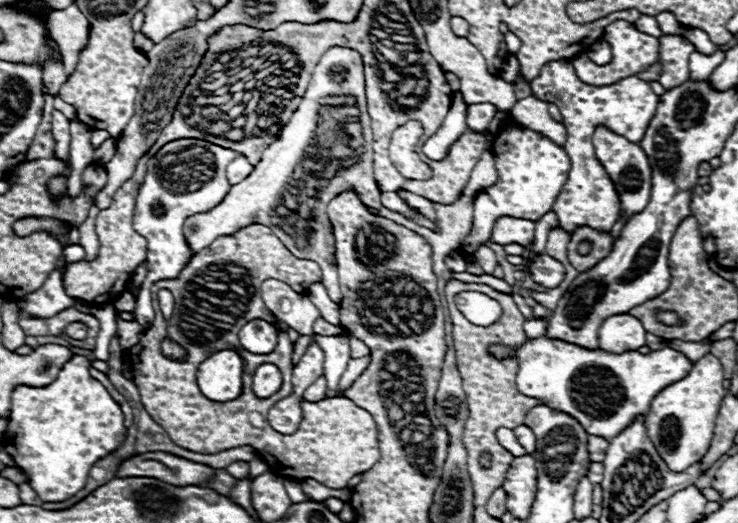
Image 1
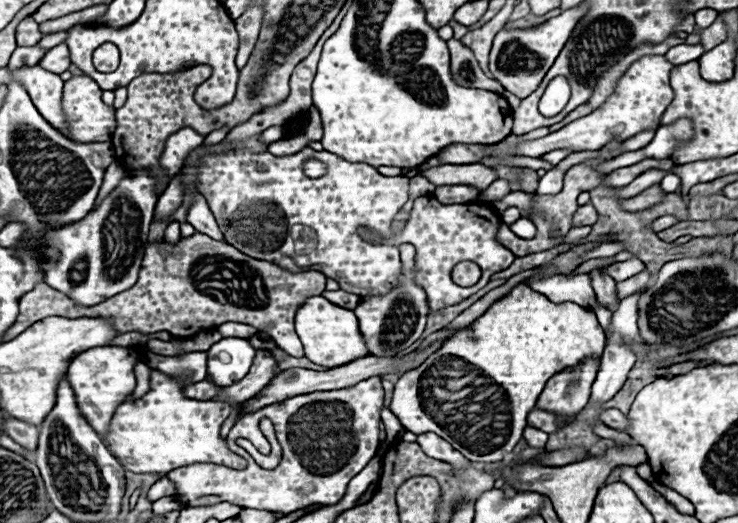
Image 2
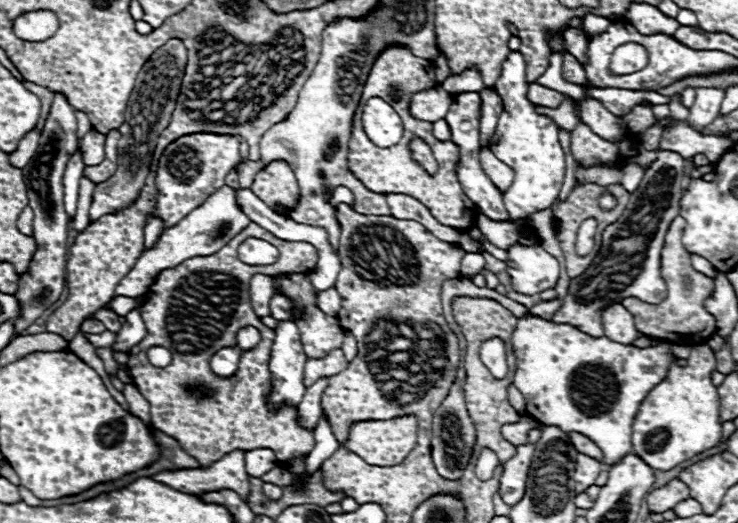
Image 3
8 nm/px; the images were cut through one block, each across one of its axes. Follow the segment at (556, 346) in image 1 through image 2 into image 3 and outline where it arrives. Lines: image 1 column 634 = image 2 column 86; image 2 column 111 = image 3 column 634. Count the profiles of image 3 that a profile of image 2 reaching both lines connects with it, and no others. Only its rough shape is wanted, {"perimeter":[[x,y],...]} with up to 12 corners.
{"perimeter":[[530,314],[510,344],[526,414],[632,450],[672,344],[640,350]]}

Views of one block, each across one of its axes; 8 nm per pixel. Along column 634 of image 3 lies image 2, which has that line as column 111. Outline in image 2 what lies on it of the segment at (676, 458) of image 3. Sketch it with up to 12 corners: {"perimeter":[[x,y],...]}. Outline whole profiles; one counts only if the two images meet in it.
{"perimeter":[[160,370],[102,438],[136,474],[196,463],[241,469],[222,422]]}

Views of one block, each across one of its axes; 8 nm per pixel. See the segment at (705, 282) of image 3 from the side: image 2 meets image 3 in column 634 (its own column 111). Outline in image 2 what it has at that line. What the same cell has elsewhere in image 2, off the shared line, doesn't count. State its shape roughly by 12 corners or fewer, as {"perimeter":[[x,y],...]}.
{"perimeter":[[196,232],[148,242],[134,288],[80,306],[44,282],[2,336],[48,316],[180,338],[224,322],[304,356],[294,314],[326,290]]}

